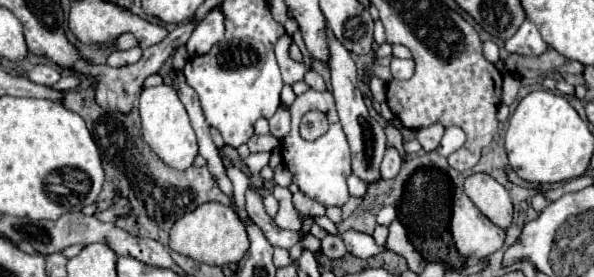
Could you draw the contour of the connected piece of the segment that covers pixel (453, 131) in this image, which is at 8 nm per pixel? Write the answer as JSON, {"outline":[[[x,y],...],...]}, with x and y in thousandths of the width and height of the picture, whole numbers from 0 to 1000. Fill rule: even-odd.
{"outline":[[[758,455],[751,462],[744,505],[741,505],[741,527],[737,527],[737,556],[741,563],[758,563],[764,542],[771,542],[785,505],[785,484],[778,462],[771,455]]]}

